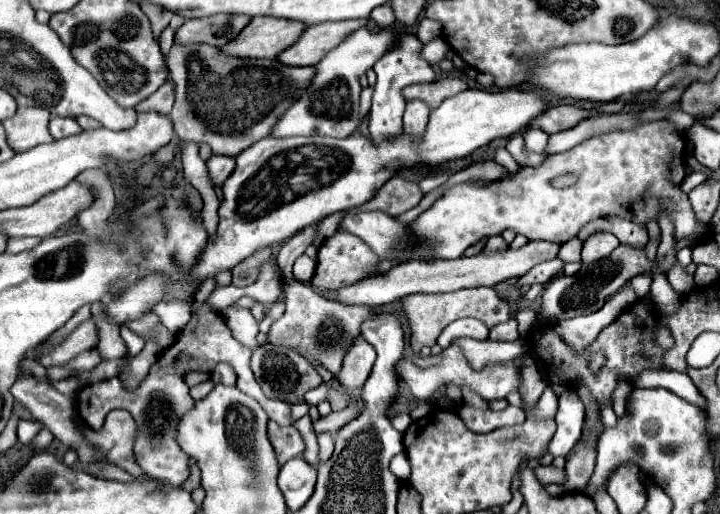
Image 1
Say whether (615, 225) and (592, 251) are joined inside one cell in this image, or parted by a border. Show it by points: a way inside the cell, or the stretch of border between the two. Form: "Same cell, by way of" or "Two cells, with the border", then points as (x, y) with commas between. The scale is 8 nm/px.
Two cells, with the border (582, 241), (585, 241), (593, 232), (604, 230), (614, 234), (620, 240), (620, 243)

